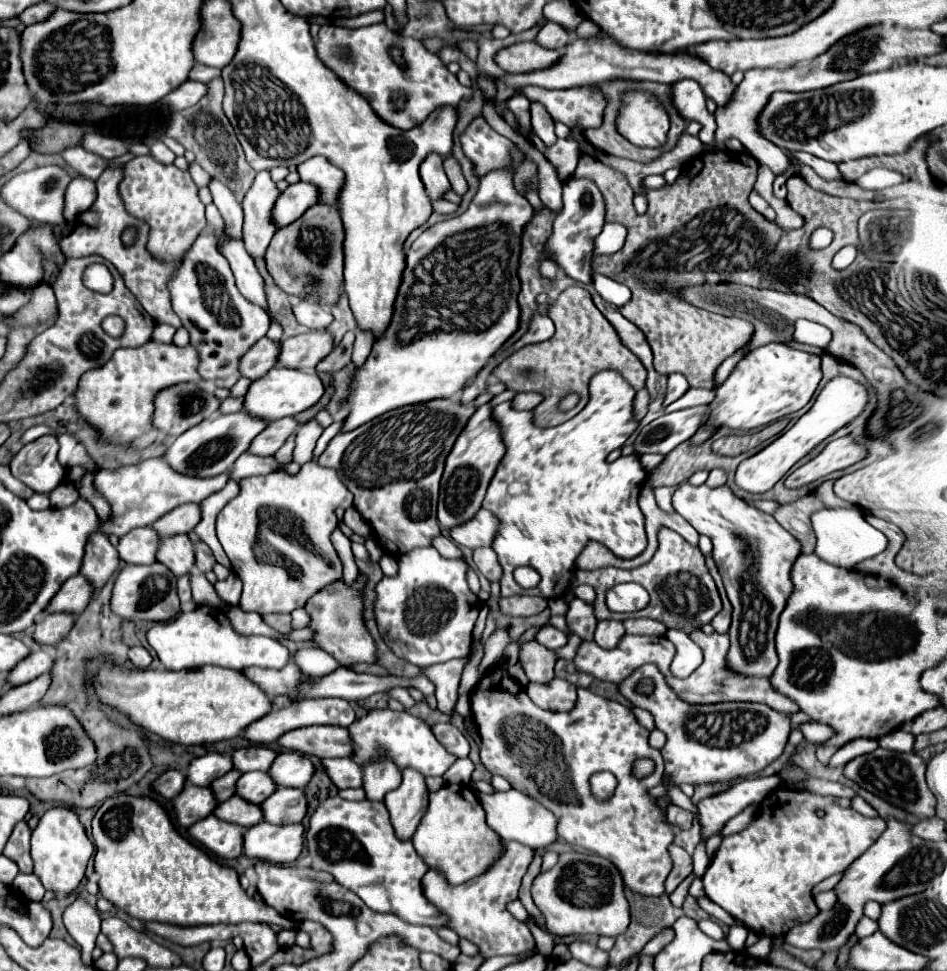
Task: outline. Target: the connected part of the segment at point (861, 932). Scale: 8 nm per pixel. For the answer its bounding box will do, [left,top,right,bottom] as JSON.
[857,916,879,938]

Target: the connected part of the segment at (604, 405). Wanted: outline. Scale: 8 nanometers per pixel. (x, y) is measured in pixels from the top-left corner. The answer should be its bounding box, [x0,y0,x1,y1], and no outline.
[483,370,647,600]

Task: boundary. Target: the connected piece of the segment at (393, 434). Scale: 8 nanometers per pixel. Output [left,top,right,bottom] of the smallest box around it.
[317,398,475,556]

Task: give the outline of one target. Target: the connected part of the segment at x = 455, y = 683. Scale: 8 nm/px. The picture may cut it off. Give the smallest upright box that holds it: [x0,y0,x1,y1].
[421,658,467,716]

